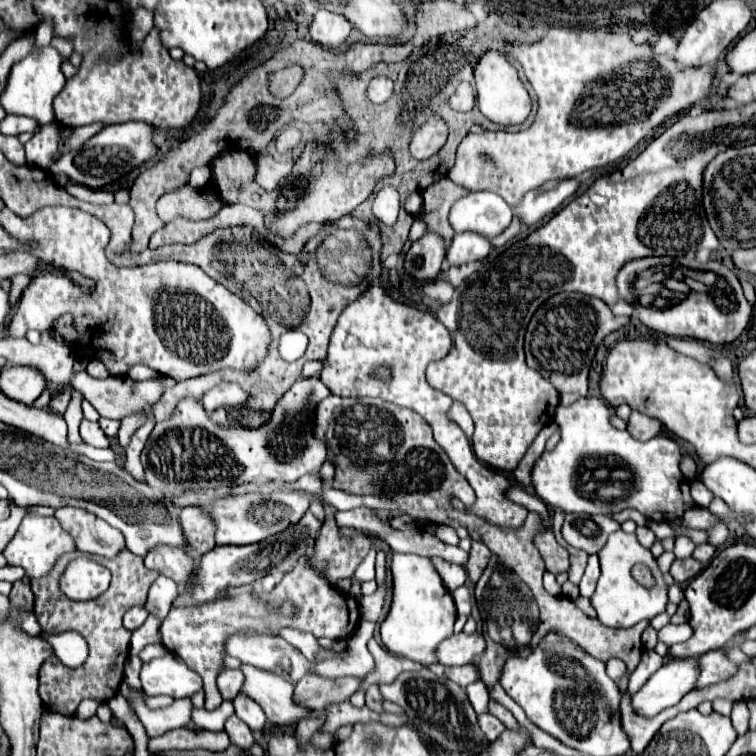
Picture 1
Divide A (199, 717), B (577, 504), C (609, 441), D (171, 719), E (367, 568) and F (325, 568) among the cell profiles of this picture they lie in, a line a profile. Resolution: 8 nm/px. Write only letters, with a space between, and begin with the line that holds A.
A
B C
D
E
F

